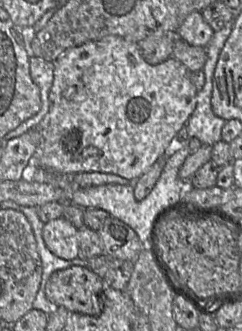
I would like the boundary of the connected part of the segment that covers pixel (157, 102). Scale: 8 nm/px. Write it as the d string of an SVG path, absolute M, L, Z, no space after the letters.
M106 36L99 40L86 42L83 45L68 49L54 62L54 81L49 93L49 112L37 126L41 133L41 142L31 165L58 175L74 175L85 172L102 172L119 175L128 180L138 179L153 164L175 146L175 137L184 127L196 108L197 89L191 79L191 71L179 60L170 57L166 61L151 65L142 57L138 42L120 36Z

